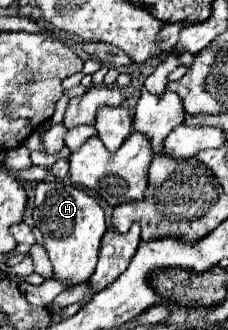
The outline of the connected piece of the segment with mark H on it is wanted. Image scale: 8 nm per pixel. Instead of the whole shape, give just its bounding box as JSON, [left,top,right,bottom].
[34,182,106,286]

